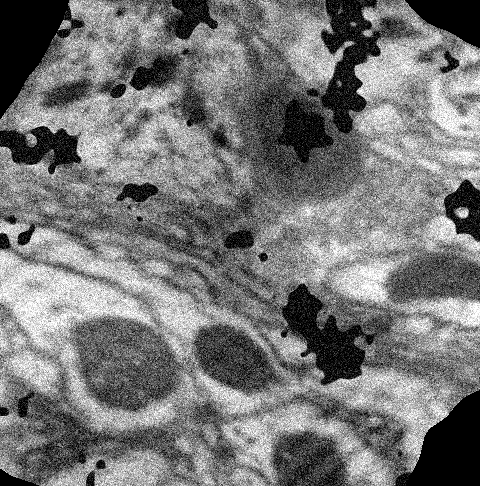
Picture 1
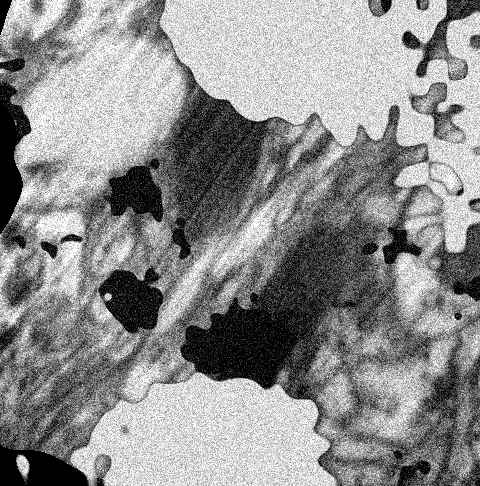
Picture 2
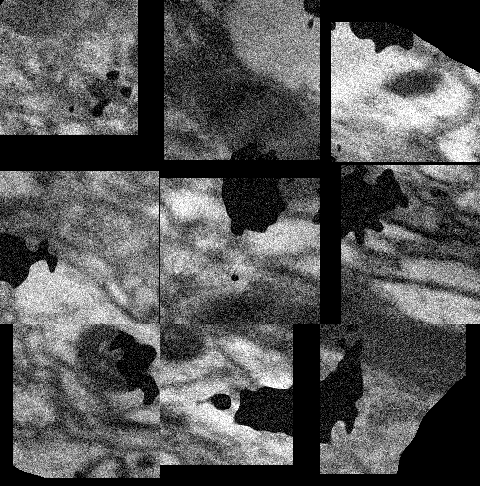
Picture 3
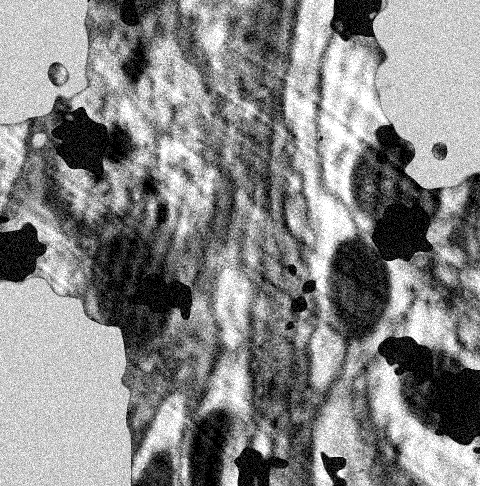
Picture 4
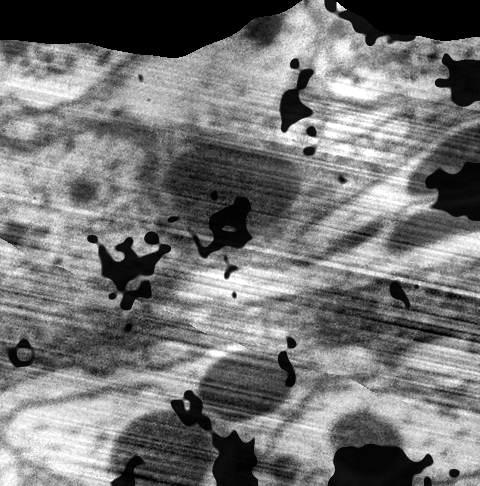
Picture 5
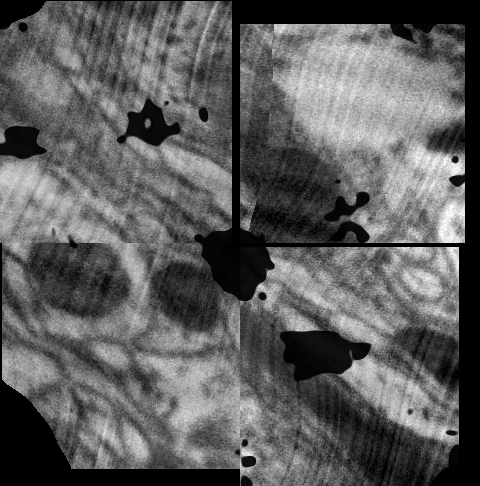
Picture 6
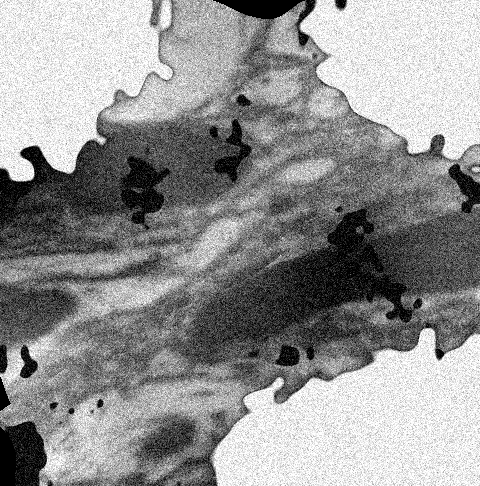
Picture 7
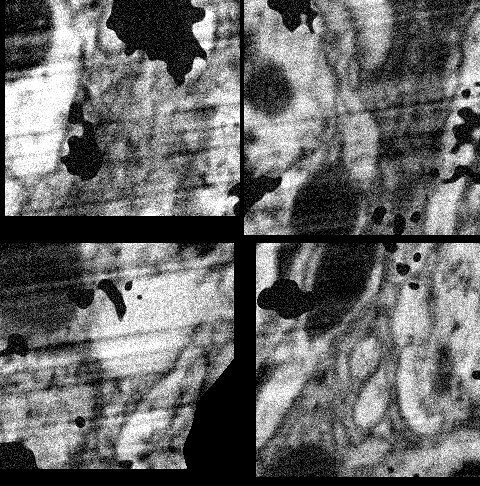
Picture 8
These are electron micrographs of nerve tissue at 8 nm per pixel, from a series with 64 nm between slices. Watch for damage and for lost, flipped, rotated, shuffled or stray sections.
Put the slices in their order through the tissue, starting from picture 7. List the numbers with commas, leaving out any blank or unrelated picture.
7, 2, 3, 6, 8, 5, 4, 1

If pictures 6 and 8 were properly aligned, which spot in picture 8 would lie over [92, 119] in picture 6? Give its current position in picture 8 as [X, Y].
[132, 162]

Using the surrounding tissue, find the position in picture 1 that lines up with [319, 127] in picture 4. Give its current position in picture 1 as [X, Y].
[73, 271]

